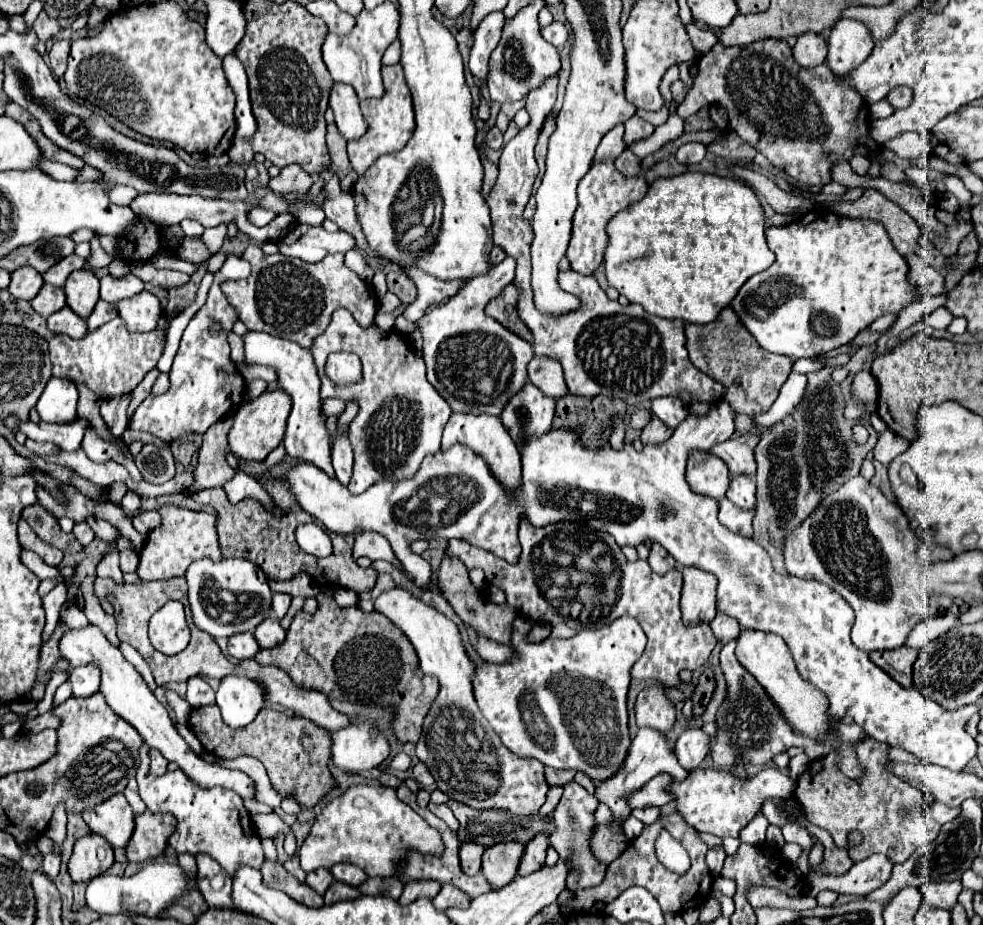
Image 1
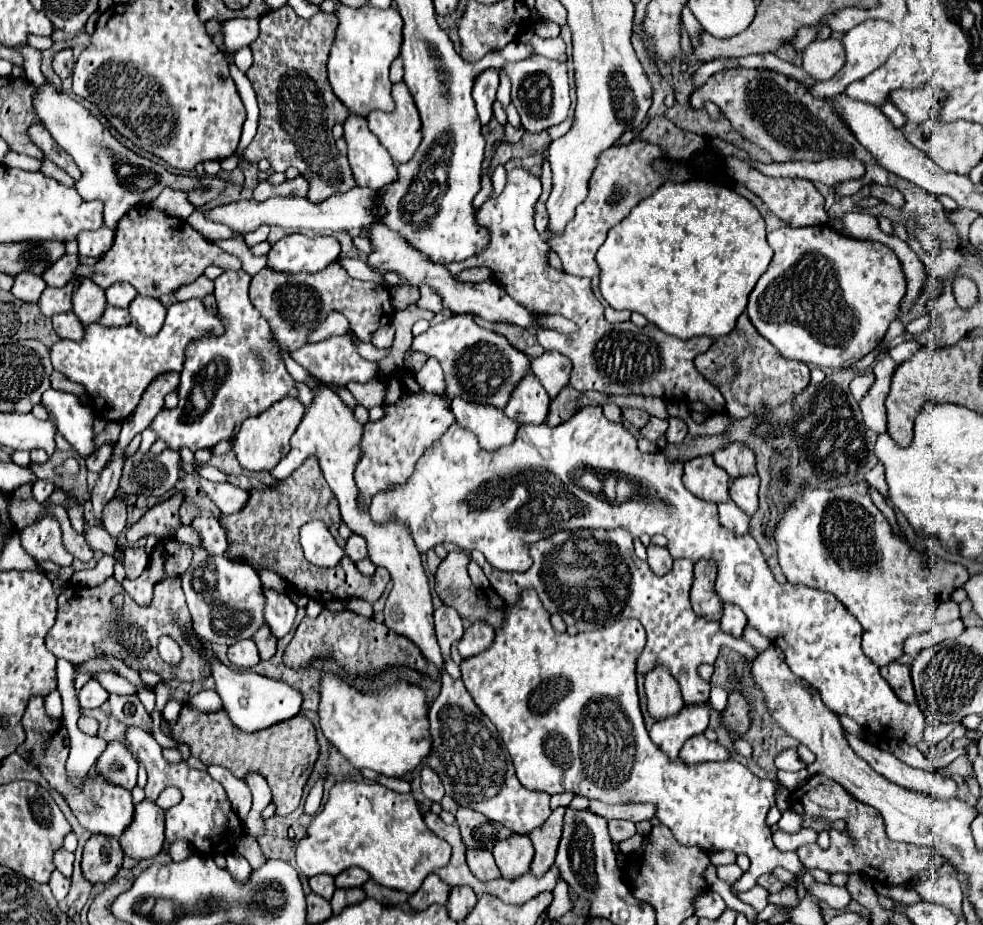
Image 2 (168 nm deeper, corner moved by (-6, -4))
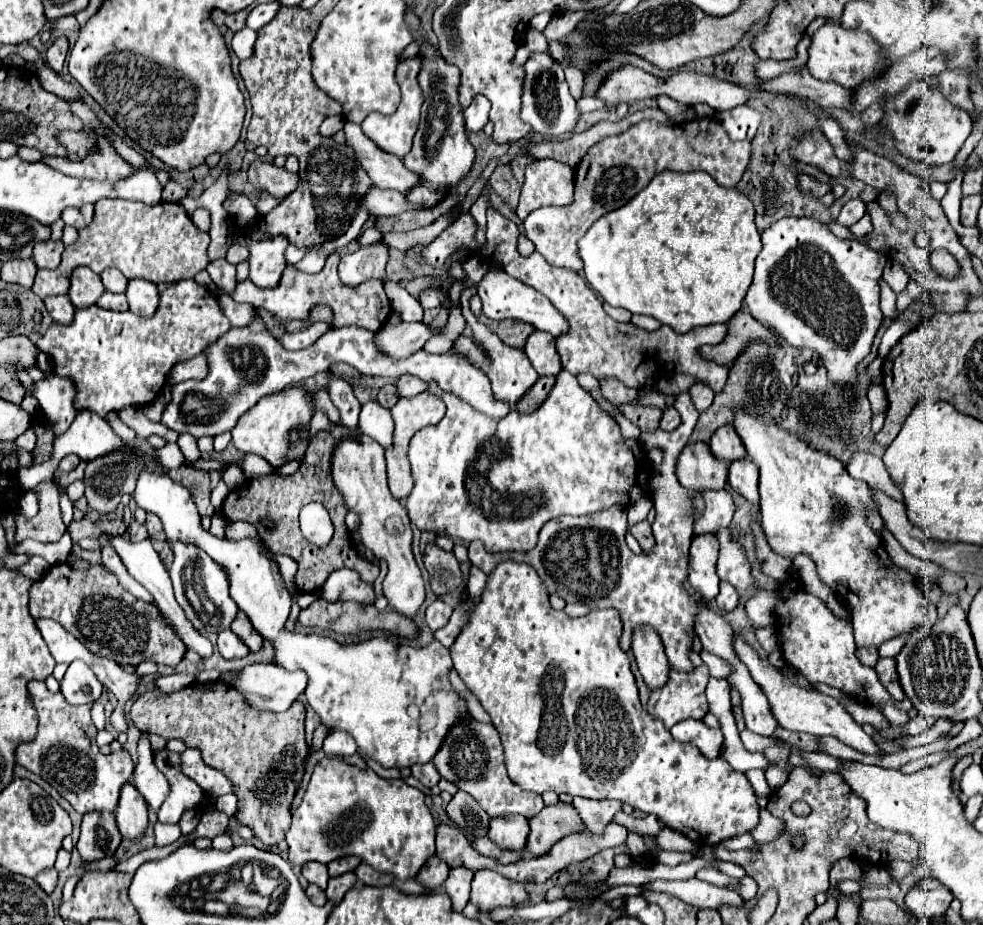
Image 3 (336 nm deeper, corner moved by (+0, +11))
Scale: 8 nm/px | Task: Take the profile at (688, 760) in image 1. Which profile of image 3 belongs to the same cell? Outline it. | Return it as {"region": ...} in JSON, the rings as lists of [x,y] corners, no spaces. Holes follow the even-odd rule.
{"region":[[[686,719],[686,721],[680,721],[676,723],[672,729],[670,729],[672,737],[676,741],[682,741],[682,743],[692,743],[696,745],[706,757],[718,757],[720,751],[722,751],[722,743],[724,743],[724,735],[722,735],[722,729],[710,729],[706,727],[702,721],[698,719]]]}

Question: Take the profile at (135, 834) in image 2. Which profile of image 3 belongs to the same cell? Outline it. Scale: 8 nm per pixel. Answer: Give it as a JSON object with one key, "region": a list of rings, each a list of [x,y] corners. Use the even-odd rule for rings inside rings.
{"region":[[[130,783],[122,787],[120,803],[114,815],[124,839],[138,839],[148,829],[148,803],[140,795],[140,791]]]}

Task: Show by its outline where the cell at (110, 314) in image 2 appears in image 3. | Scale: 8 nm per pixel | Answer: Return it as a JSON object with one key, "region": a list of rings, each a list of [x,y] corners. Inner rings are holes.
{"region":[[[104,291],[102,297],[96,301],[98,307],[102,309],[110,309],[110,311],[126,311],[128,309],[128,301],[126,301],[126,295],[124,293],[110,293],[110,291]]]}

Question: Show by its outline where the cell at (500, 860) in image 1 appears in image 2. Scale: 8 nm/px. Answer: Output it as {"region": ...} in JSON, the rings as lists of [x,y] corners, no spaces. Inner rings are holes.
{"region":[[[512,834],[494,846],[494,858],[504,878],[516,878],[530,870],[534,846],[526,834]]]}

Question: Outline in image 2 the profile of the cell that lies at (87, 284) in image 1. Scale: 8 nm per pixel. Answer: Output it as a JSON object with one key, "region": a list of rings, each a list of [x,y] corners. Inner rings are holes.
{"region":[[[84,278],[80,282],[80,286],[74,290],[72,304],[74,304],[72,310],[78,316],[78,320],[84,326],[88,326],[88,324],[100,320],[102,312],[106,310],[106,296],[98,284],[94,284],[90,278]]]}

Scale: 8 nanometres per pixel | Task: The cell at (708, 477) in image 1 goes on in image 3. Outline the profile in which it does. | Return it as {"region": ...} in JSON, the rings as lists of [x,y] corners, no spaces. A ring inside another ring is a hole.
{"region":[[[690,443],[678,457],[676,475],[686,489],[722,489],[728,475],[728,463],[716,459],[706,443]]]}

